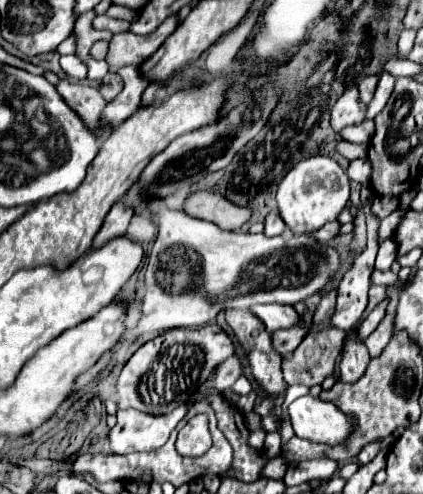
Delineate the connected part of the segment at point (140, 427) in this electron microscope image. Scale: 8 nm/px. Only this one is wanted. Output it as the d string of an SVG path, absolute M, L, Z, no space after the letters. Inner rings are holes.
M186 403L170 415L146 415L134 409L118 409L118 423L108 435L112 453L128 455L162 447L178 421L186 415L186 409Z

